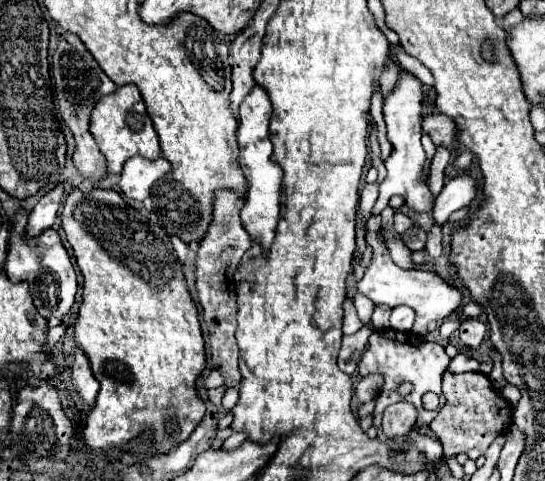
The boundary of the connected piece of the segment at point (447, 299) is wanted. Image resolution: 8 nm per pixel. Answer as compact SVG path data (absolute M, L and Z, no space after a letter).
M367 232L367 242L371 242L371 248L373 248L373 260L365 270L365 276L357 282L357 292L371 298L373 304L387 304L391 308L401 306L401 304L411 306L417 312L415 326L413 326L415 334L419 334L421 330L427 330L427 324L431 320L441 322L443 318L447 318L449 314L453 314L459 308L463 294L457 288L449 286L445 280L441 280L435 272L399 268L391 260L391 254L385 246L385 240L379 232Z

